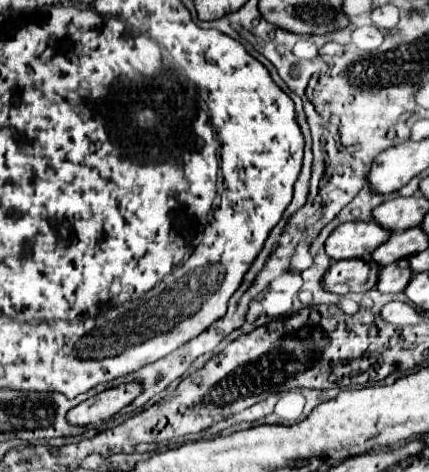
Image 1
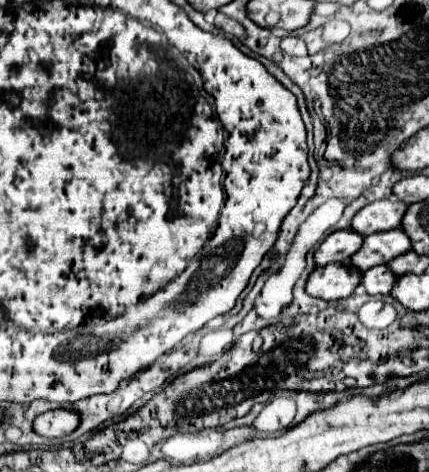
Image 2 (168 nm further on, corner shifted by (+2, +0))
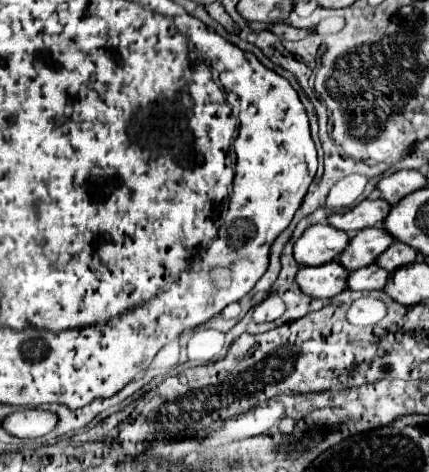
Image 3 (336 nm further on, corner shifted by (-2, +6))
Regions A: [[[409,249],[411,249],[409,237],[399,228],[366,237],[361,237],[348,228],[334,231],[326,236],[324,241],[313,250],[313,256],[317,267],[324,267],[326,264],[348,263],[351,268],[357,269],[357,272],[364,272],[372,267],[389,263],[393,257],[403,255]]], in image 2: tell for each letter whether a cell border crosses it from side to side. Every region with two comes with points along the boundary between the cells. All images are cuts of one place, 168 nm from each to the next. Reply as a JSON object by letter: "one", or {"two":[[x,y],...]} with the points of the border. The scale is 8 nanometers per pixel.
{"A":{"two":[[363,237],[361,244],[349,257],[348,262]]}}

